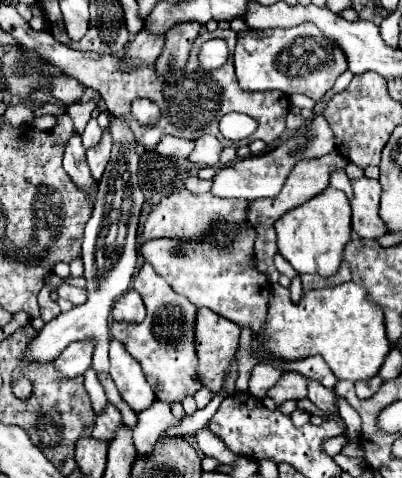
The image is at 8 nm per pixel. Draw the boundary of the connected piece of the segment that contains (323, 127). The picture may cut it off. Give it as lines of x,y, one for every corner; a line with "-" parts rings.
316,114
314,118
306,120
306,124
294,132
294,136
284,138
280,146
266,154
250,156
244,160
236,160
230,166
224,166
216,172
214,184
212,184
212,194
220,198
244,198
244,200
258,200
258,198
274,198
280,194
280,188
284,186
288,174
292,172
294,164
300,160
310,160
310,158
320,158
326,156
328,152
336,150
336,138
330,128
330,124
324,120
324,116

